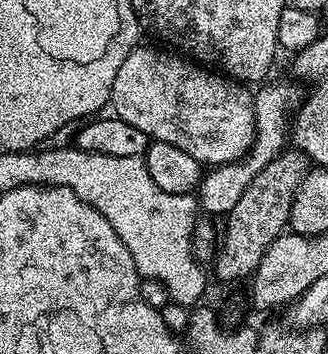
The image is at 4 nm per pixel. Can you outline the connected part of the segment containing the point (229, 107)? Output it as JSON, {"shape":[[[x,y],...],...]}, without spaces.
{"shape":[[[139,45],[124,57],[124,65],[120,65],[116,81],[112,81],[109,106],[114,107],[113,114],[140,129],[151,140],[168,141],[168,145],[192,153],[200,164],[234,163],[243,158],[254,144],[254,95],[246,92],[249,90],[243,84],[217,70],[207,69],[181,54],[166,51]]]}

